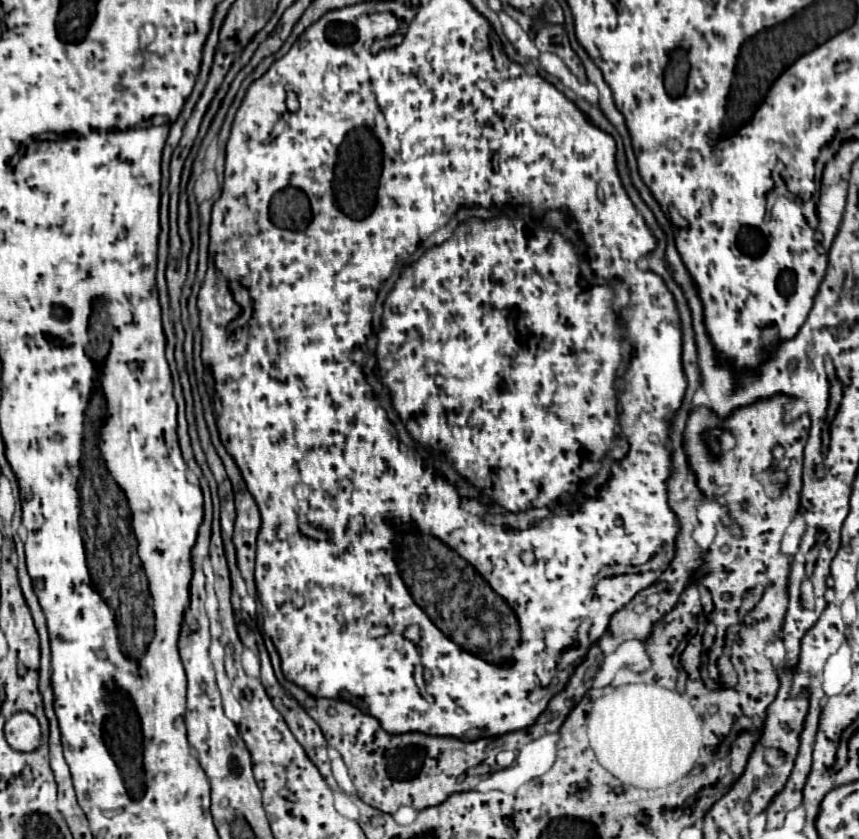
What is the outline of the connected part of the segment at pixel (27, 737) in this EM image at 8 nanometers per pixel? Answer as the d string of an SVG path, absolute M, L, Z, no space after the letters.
M15 713L5 723L5 739L15 751L33 751L39 747L41 729L39 721L31 713Z

